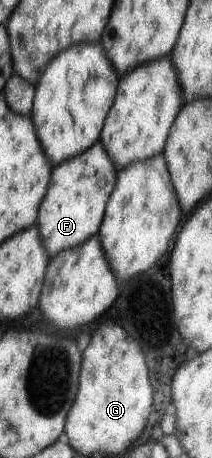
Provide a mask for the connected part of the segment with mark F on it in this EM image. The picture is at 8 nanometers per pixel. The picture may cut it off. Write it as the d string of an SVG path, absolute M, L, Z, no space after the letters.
M99 140L93 143L93 147L86 149L85 153L79 153L69 161L61 161L61 165L53 169L49 193L41 203L37 219L43 243L51 253L49 259L53 259L57 253L63 253L65 249L73 249L89 241L89 237L98 233L116 177L113 159L105 153Z

